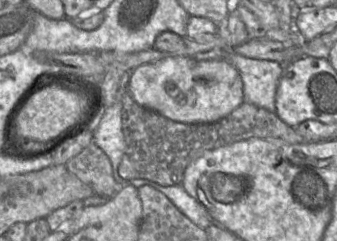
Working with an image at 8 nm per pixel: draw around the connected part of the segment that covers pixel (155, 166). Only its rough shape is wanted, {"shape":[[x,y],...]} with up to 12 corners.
{"shape":[[122,97],[123,179],[181,185],[204,152],[251,138],[306,141],[243,103],[210,124]]}

